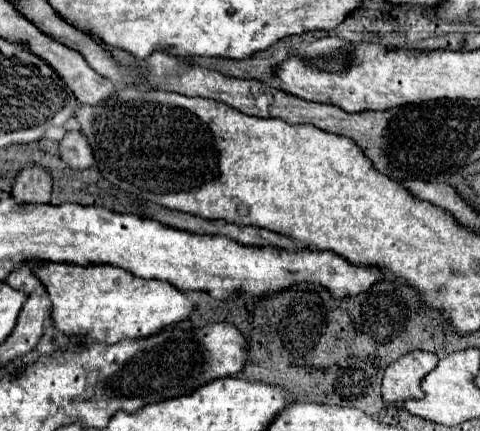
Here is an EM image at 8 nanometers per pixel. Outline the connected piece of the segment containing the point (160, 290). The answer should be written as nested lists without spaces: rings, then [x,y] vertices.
[[[38,264],[34,274],[46,284],[52,300],[52,320],[56,330],[66,336],[78,336],[82,342],[100,340],[116,344],[124,338],[142,338],[160,332],[166,326],[178,324],[192,316],[196,306],[182,290],[166,280],[136,278],[124,268],[112,264]]]

